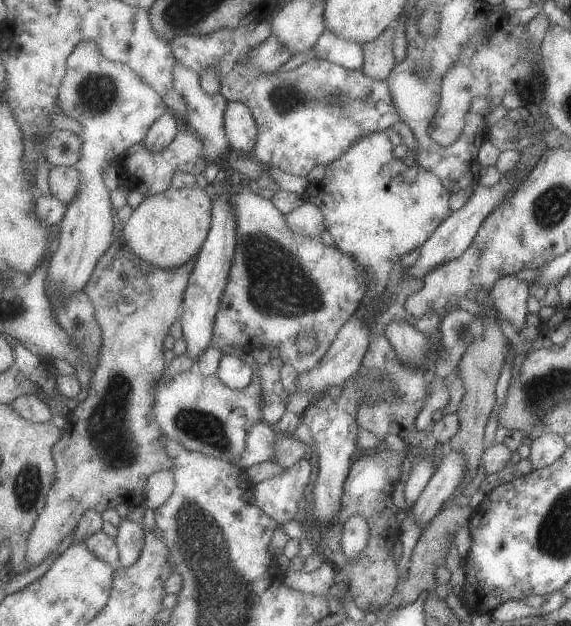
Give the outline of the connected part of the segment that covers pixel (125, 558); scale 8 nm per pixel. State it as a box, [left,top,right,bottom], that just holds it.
[114,518,146,568]

